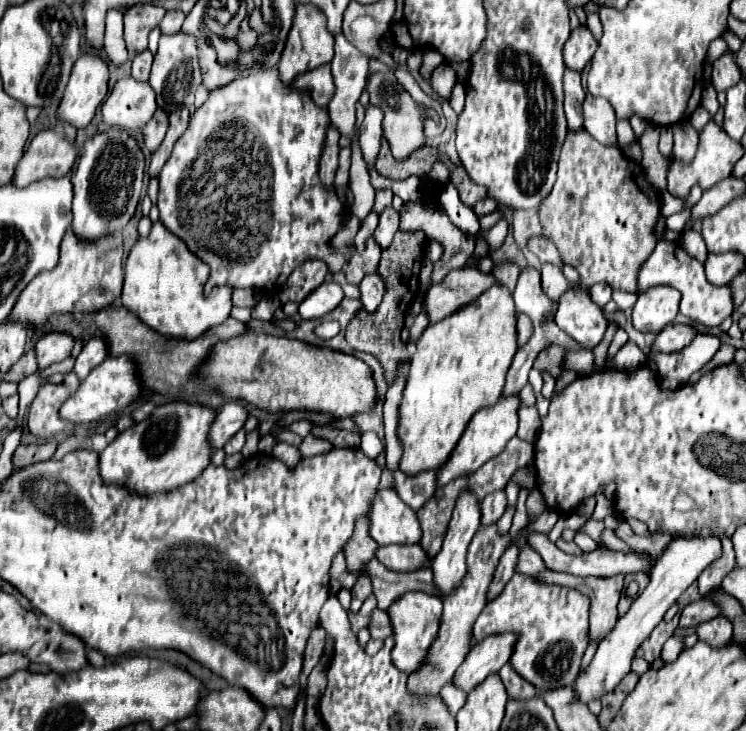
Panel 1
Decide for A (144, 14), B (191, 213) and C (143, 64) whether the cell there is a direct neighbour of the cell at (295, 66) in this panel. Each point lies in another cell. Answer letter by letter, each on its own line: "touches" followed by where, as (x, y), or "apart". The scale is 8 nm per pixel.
A: apart
B: touches (281, 77)
C: apart

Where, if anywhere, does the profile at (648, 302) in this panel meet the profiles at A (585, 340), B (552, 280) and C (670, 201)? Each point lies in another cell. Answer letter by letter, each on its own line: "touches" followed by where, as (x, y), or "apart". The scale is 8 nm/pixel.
A: apart
B: apart
C: apart

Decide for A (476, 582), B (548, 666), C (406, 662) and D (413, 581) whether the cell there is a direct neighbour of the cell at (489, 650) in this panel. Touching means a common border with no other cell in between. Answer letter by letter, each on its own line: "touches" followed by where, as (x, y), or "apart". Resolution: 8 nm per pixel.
A: touches (462, 662)
B: touches (502, 633)
C: apart
D: apart

